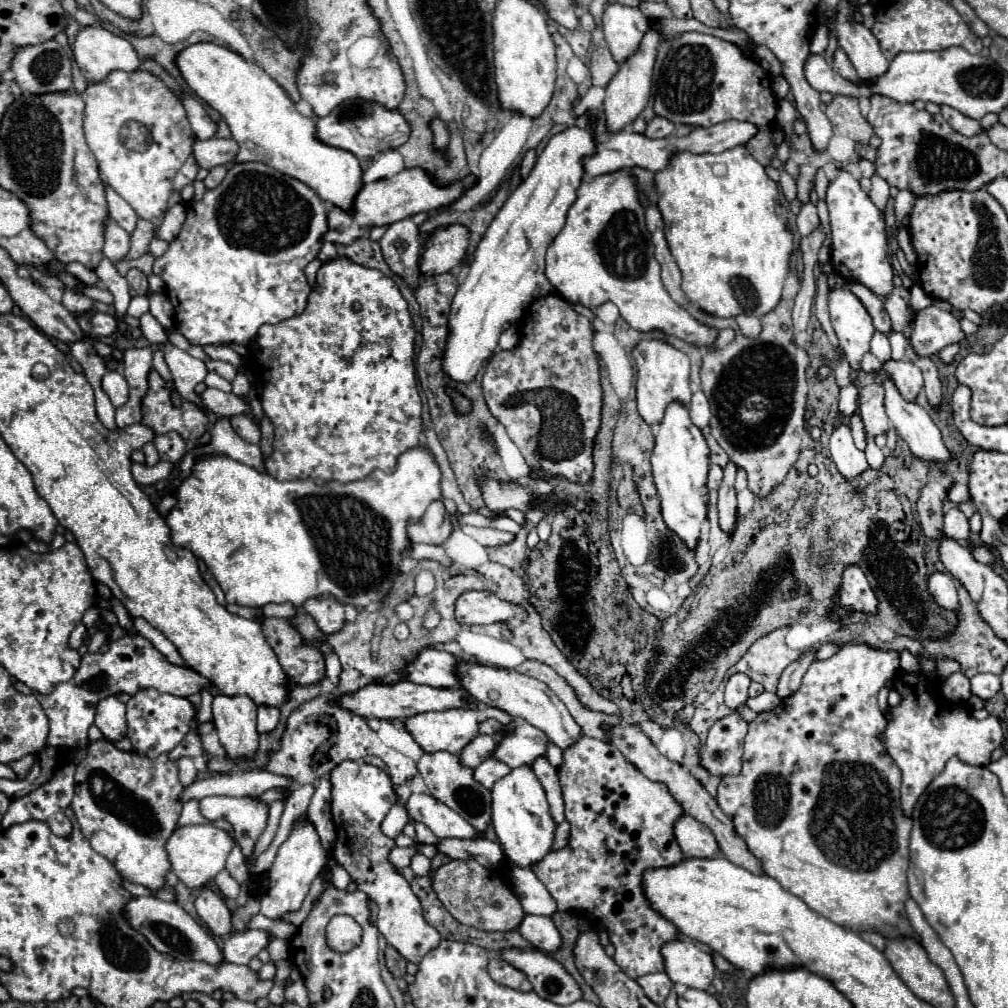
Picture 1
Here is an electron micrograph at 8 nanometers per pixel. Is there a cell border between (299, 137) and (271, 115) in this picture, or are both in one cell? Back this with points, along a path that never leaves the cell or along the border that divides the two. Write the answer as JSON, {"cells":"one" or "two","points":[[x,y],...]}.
{"cells":"one","points":[[288,122]]}

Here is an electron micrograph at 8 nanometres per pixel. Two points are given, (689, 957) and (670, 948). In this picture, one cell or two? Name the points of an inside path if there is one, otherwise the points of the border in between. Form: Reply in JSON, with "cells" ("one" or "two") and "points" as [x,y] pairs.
{"cells":"one","points":[[680,955]]}

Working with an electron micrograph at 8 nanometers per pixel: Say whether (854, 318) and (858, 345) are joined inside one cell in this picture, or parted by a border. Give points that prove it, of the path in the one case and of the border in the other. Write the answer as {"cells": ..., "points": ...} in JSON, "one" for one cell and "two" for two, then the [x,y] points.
{"cells":"one","points":[[854,332]]}

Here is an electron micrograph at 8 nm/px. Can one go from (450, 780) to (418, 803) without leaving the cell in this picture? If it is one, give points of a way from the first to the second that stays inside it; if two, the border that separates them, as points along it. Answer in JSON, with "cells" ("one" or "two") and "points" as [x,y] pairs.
{"cells":"two","points":[[429,793],[439,802],[443,802],[443,804],[455,810],[457,814],[460,814],[477,830],[484,832]]}

